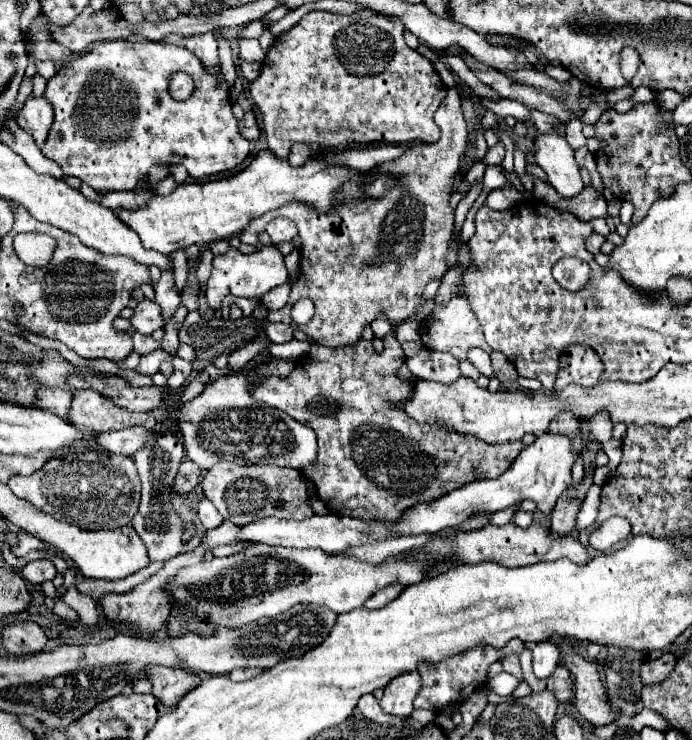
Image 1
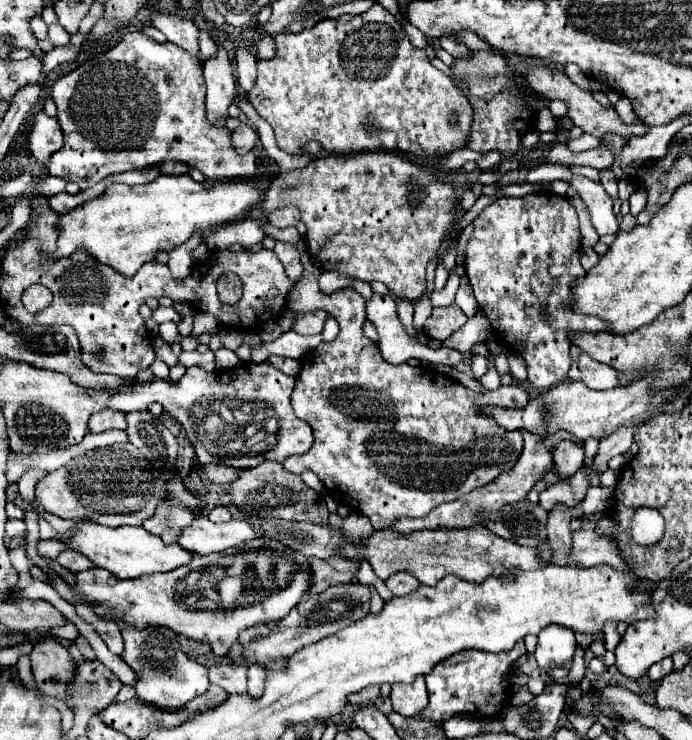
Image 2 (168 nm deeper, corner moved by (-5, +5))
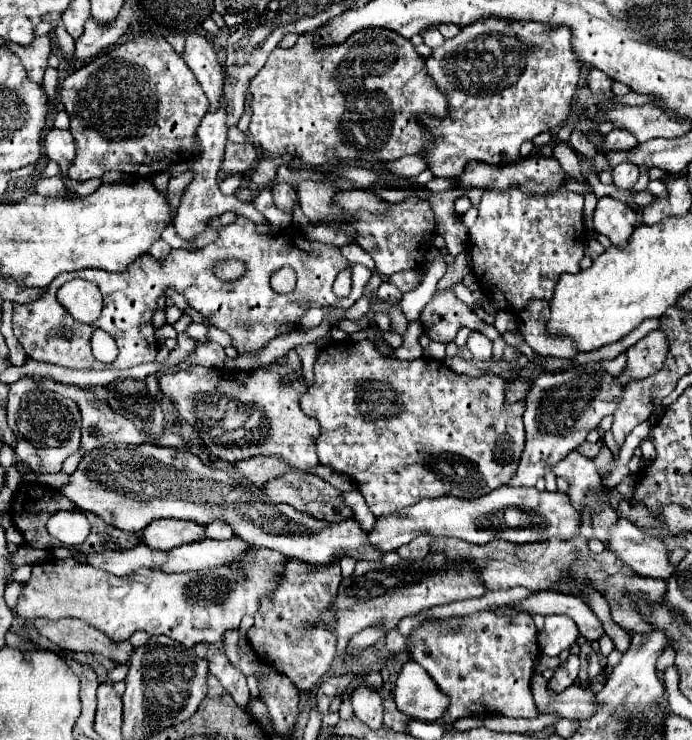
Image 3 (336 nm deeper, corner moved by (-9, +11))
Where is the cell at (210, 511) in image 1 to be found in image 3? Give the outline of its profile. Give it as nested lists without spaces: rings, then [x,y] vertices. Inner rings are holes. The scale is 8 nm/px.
[[[214,521],[214,525],[206,527],[206,529],[204,529],[204,535],[206,535],[206,539],[220,539],[220,541],[222,541],[222,539],[230,539],[230,537],[234,537],[230,525],[220,523],[220,521]]]

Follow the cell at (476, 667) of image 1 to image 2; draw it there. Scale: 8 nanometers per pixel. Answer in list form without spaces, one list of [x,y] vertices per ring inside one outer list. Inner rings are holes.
[[[518,641],[510,651],[504,653],[486,653],[486,651],[460,651],[450,659],[444,659],[426,675],[426,685],[430,693],[430,703],[422,711],[424,719],[442,723],[454,715],[472,715],[472,717],[492,717],[508,705],[510,691],[510,667],[512,663],[526,653],[524,641]]]

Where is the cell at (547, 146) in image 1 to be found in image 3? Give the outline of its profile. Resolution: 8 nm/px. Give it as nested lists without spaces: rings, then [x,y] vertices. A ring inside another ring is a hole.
[[[612,197],[598,199],[594,211],[594,229],[596,233],[606,235],[614,247],[624,249],[638,225],[636,211]]]

